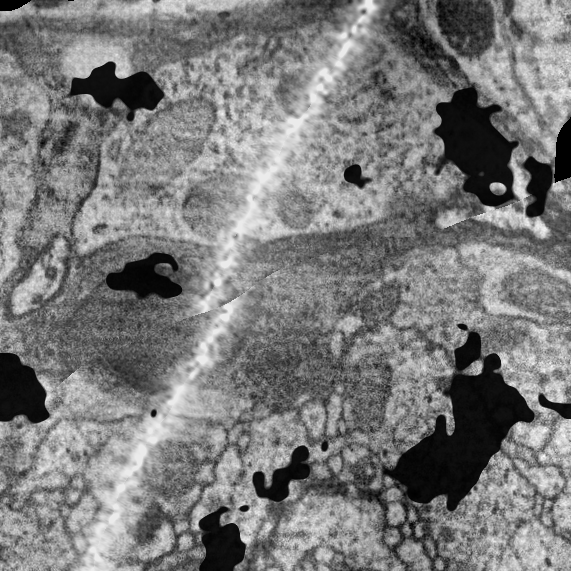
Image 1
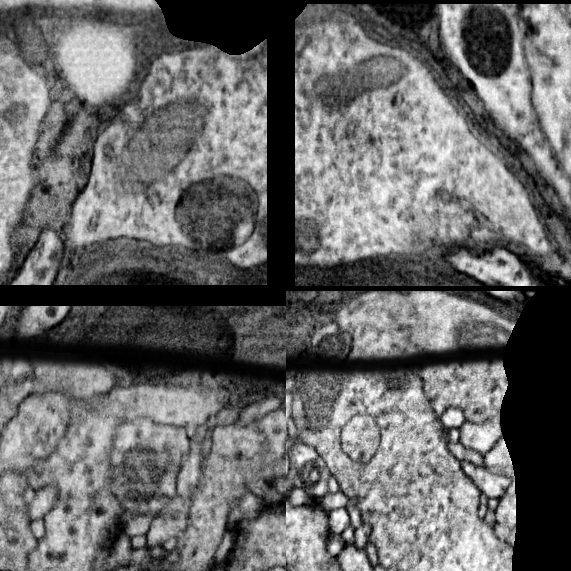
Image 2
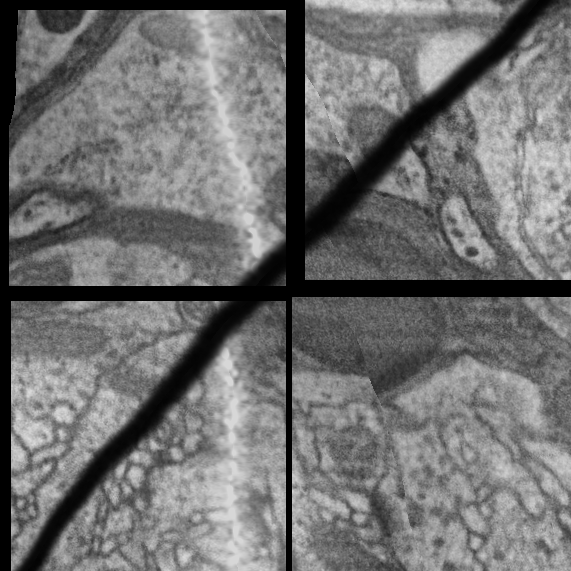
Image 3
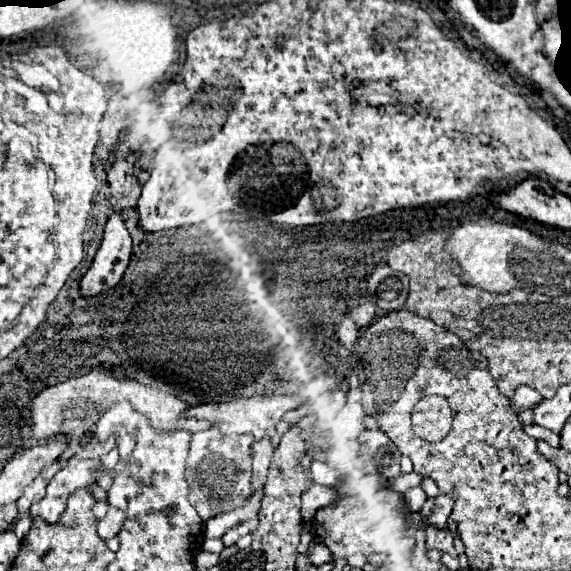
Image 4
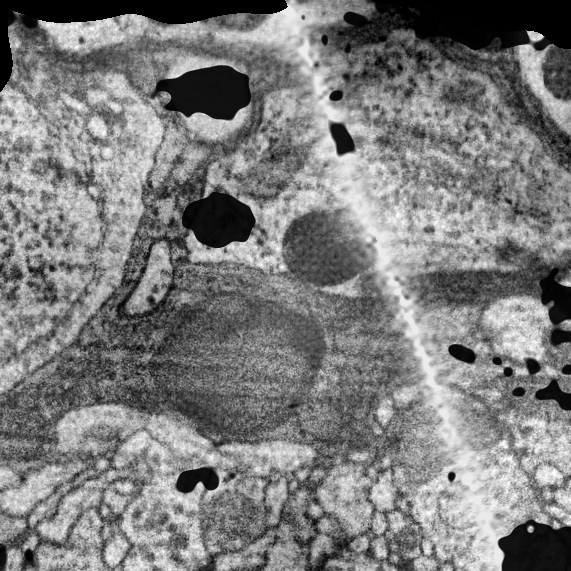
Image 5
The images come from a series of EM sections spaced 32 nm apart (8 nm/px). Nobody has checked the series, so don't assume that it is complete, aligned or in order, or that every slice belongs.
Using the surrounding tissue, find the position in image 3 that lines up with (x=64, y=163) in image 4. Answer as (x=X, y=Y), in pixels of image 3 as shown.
(x=502, y=132)

